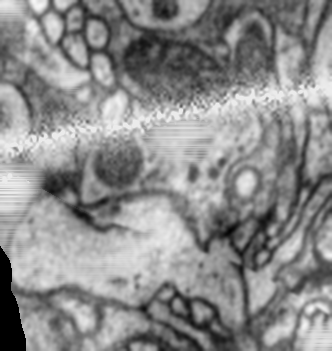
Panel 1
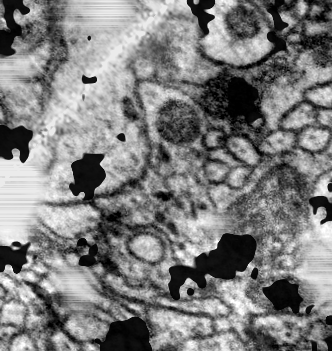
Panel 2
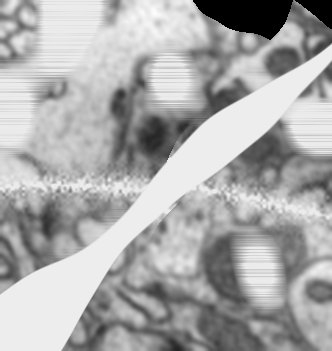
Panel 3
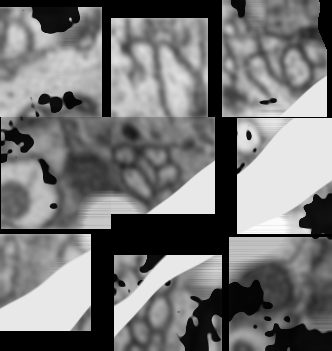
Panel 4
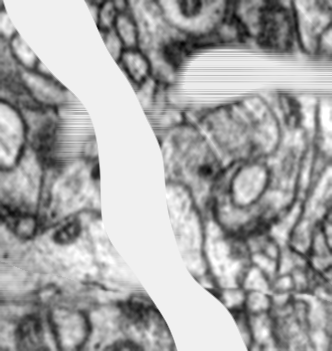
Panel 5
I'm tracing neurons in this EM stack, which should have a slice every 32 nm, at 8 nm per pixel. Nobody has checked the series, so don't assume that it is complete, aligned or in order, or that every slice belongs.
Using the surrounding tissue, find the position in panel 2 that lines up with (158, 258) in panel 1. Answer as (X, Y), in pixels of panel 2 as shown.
(101, 120)

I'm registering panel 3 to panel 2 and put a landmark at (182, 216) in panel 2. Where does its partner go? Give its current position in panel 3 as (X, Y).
(176, 216)

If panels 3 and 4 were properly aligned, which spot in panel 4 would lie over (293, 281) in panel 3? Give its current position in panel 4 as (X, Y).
(244, 329)

